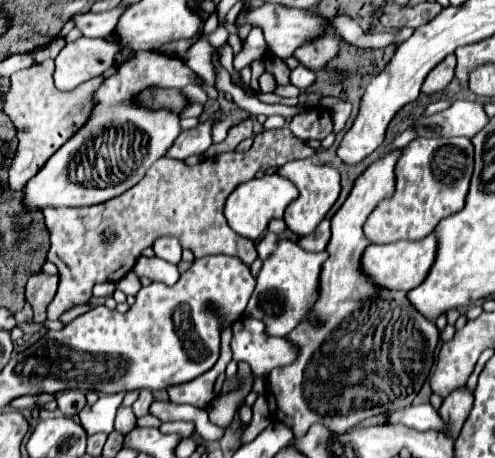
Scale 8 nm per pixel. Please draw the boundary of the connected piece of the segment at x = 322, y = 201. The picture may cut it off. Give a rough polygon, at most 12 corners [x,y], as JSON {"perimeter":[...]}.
{"perimeter":[[312,160],[286,162],[298,198],[286,226],[314,232],[340,194],[338,170]]}

